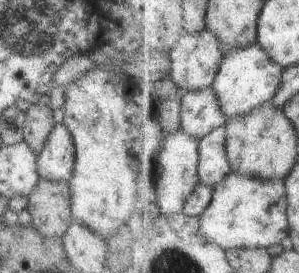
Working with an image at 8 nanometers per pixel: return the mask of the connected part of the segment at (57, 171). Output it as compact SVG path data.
M56 124L44 149L37 156L37 177L46 181L68 183L75 164L75 147L63 124Z

